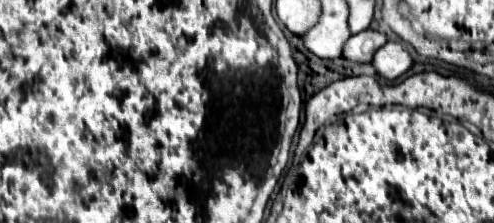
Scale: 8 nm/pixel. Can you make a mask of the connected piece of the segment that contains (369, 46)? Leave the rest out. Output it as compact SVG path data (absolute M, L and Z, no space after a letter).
M365 29L357 35L351 35L351 39L345 43L345 51L343 57L357 61L357 63L367 63L373 59L375 51L387 43L387 35L373 31L373 29Z

